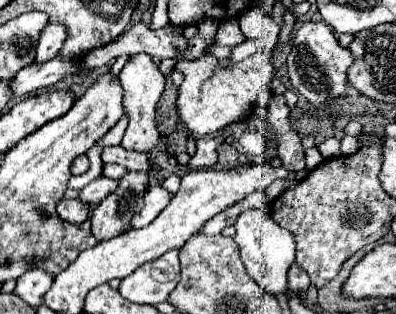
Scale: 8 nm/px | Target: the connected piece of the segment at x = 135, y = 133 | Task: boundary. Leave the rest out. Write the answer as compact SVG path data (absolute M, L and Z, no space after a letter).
M137 54L137 56L131 56L131 60L125 64L125 68L119 74L119 80L121 80L121 86L125 90L123 106L125 106L125 114L129 118L129 126L123 134L121 146L125 150L151 152L159 142L159 130L155 126L155 106L157 106L157 102L165 90L165 78L159 72L157 64L153 64L151 56Z

